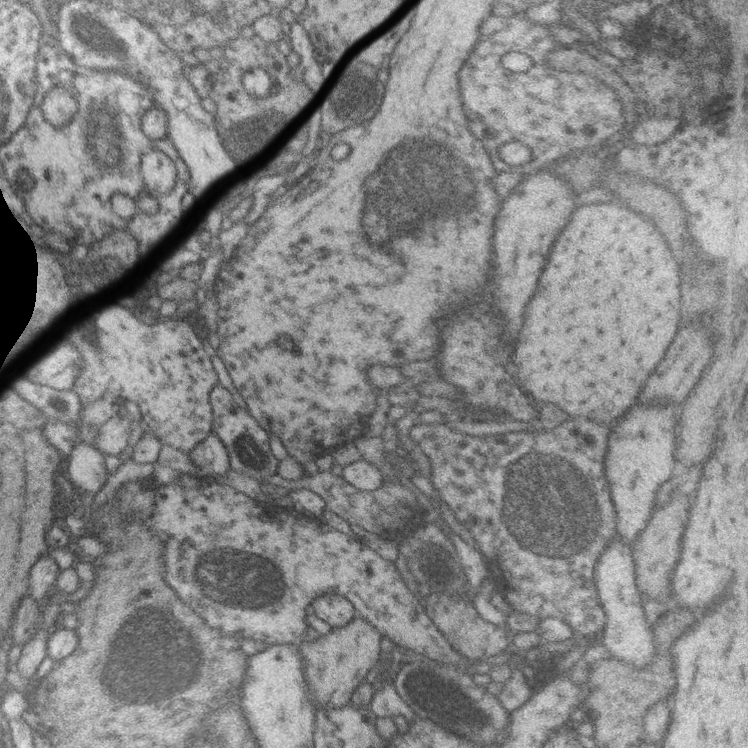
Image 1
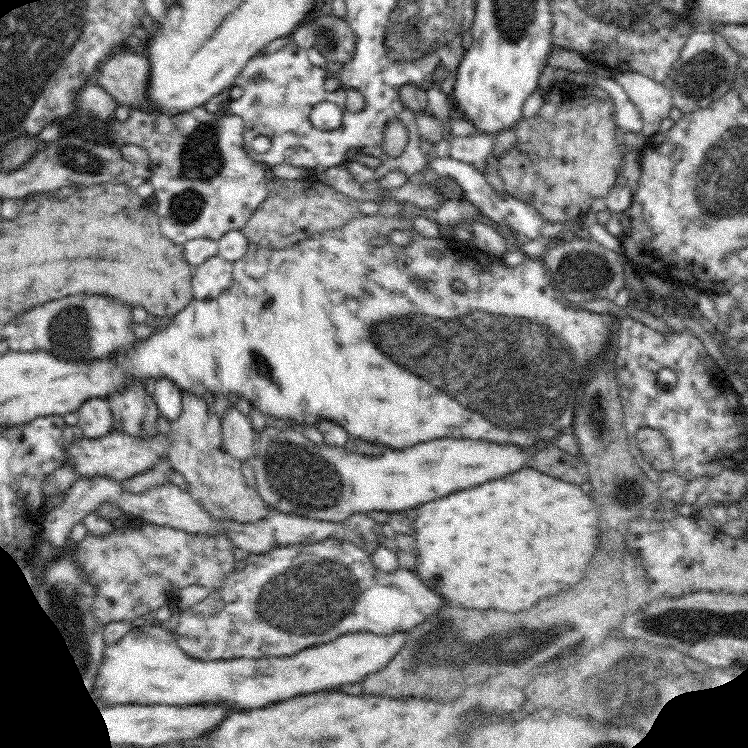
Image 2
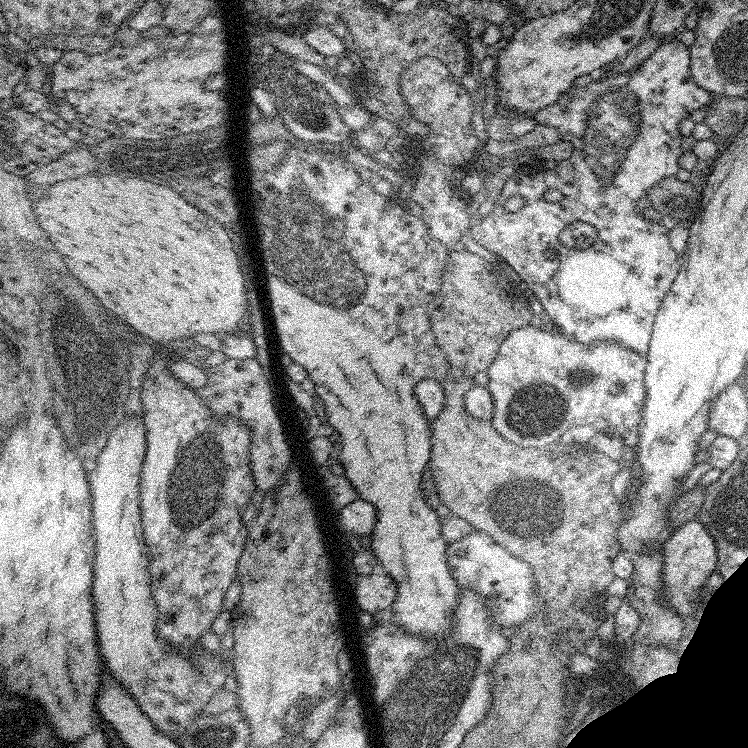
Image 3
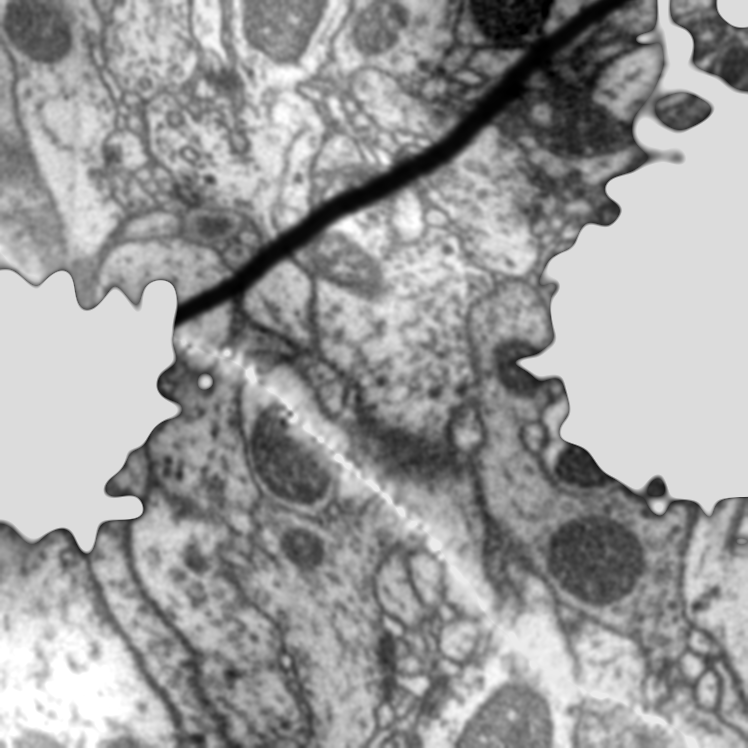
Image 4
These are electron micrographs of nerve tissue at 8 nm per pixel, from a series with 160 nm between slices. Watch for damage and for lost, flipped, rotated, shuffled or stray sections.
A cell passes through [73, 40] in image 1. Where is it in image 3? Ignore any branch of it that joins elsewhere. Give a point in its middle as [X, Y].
[549, 52]

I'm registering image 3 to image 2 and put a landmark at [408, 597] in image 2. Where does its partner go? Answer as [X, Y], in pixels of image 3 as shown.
[164, 373]

